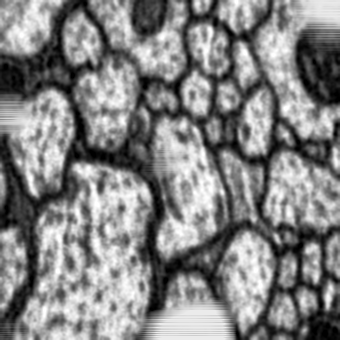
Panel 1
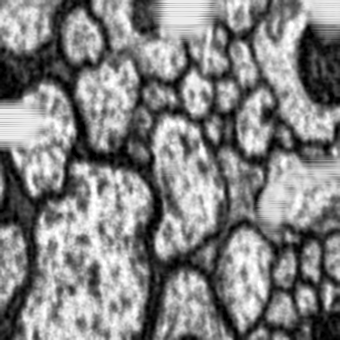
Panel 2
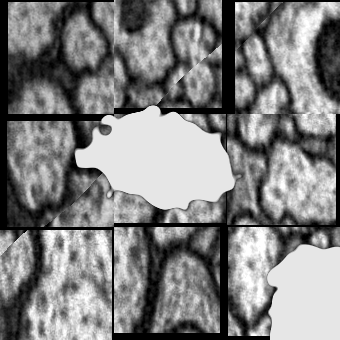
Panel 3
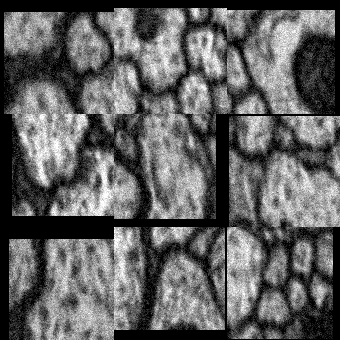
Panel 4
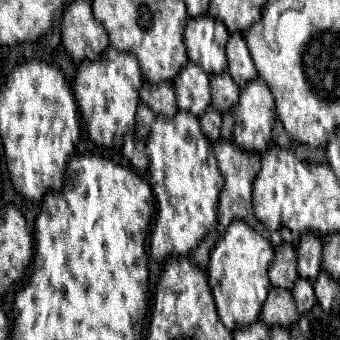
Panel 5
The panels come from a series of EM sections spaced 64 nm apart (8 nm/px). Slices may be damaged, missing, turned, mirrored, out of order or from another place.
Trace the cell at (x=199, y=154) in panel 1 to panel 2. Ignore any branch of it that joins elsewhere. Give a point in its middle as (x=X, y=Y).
(x=191, y=193)

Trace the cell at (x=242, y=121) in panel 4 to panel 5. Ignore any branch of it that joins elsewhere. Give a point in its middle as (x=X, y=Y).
(x=255, y=113)

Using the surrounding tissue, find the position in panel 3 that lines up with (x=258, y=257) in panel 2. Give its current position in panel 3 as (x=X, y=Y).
(x=266, y=246)

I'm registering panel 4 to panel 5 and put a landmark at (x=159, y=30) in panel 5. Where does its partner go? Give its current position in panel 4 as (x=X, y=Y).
(x=160, y=37)

